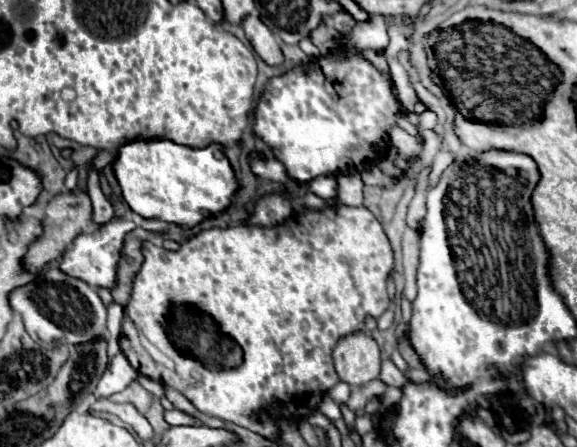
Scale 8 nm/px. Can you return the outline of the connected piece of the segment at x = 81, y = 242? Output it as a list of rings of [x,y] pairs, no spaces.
[[[116,220],[116,222],[102,226],[96,232],[78,236],[72,242],[72,246],[64,252],[64,256],[60,258],[60,270],[66,272],[68,276],[88,282],[92,288],[108,288],[108,290],[116,288],[116,272],[120,266],[120,252],[124,248],[124,238],[134,228],[136,224],[130,220]]]

